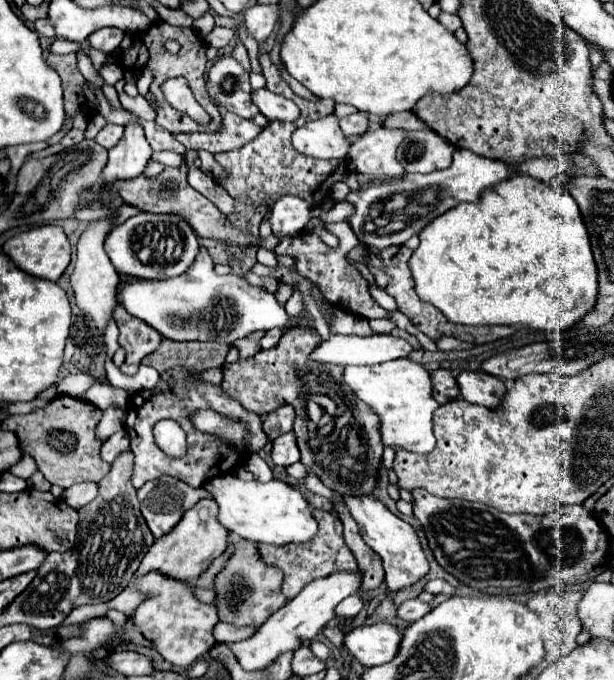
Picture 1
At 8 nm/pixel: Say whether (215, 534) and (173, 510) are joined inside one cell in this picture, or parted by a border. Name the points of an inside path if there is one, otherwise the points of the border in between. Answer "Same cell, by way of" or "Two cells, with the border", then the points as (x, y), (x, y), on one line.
Two cells, with the border (156, 538), (169, 534), (173, 527), (180, 523), (185, 511), (192, 509), (201, 499), (204, 499)

